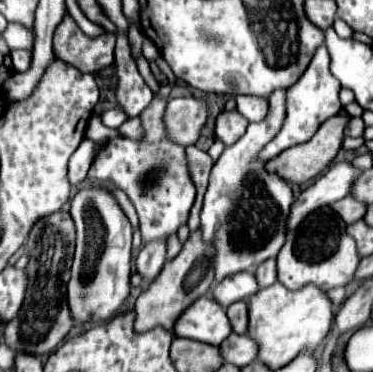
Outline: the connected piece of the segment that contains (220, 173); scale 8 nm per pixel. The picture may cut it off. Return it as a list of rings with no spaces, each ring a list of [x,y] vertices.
[[[275,90],[269,96],[267,118],[263,122],[249,124],[245,136],[233,146],[225,148],[211,170],[209,188],[201,210],[201,236],[203,242],[215,246],[215,282],[243,270],[255,270],[263,260],[277,256],[285,244],[293,190],[281,176],[265,168],[267,160],[259,158],[263,146],[279,132],[283,118],[285,90]]]

